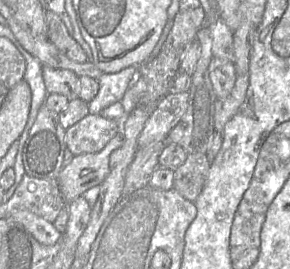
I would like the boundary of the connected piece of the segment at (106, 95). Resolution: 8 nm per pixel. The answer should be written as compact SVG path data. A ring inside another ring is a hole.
M130 66L117 73L103 73L98 79L99 91L88 103L89 113L100 114L115 102L120 102L134 79L139 66Z

